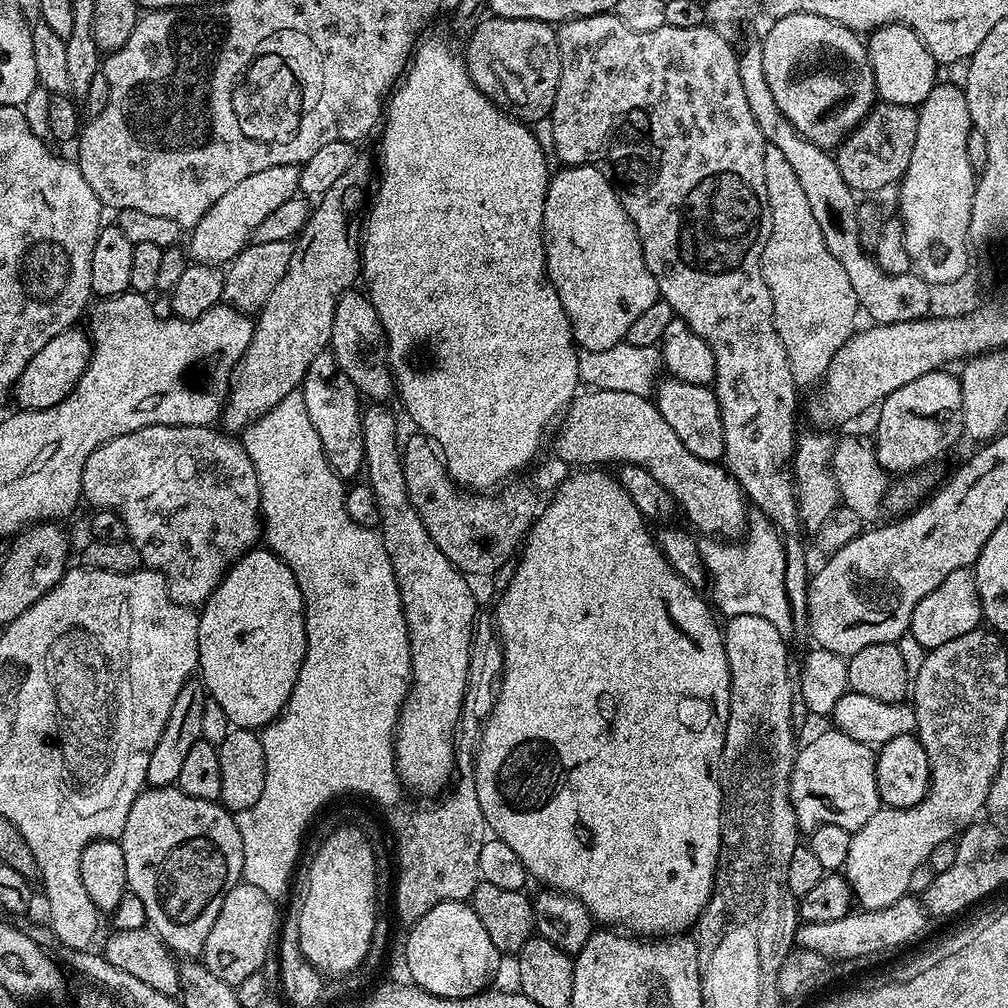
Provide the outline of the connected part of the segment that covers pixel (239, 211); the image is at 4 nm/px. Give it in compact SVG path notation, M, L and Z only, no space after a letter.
M283 164L282 166L270 166L270 170L258 170L258 174L250 174L250 178L244 179L242 182L238 182L238 186L233 186L231 190L226 190L226 194L222 194L222 198L218 198L218 202L214 202L214 206L210 206L210 210L206 210L206 214L201 220L196 223L195 228L191 229L190 235L192 236L186 243L186 252L189 257L195 263L198 264L215 264L217 266L227 265L233 258L235 258L238 253L247 248L250 241L252 240L252 235L256 227L261 225L265 218L270 218L270 214L274 210L278 210L278 206L282 206L282 202L290 202L290 198L300 192L300 170L295 164Z

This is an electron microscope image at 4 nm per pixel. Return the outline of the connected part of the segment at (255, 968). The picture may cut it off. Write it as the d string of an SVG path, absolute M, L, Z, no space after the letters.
M243 882L236 884L222 902L218 918L214 918L214 927L206 934L206 946L202 953L202 963L222 982L230 985L241 984L250 978L250 974L261 971L268 960L268 951L273 951L278 936L277 901L262 894L258 886Z

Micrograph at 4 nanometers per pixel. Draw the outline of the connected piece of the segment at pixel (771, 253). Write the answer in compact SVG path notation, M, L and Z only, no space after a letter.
M773 144L764 146L762 174L766 178L766 198L770 202L772 233L762 250L760 269L770 290L774 326L778 330L778 338L782 338L782 346L786 346L786 358L790 358L797 385L816 386L828 373L834 354L838 354L841 346L857 331L856 312L858 316L861 306L850 286L846 269L838 262L838 258L834 258L834 254L830 254L830 250L826 250L822 230L818 230L818 222L814 222L814 213L810 211L810 202L806 202L806 193L798 183L798 174L794 174L790 162L786 162L782 150L778 150Z

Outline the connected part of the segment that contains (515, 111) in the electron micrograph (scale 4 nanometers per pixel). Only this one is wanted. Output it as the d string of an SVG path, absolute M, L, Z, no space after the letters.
M489 15L487 19L481 19L473 27L467 37L468 52L463 53L474 86L503 112L518 120L533 122L551 117L560 81L557 29L547 20L494 15Z

